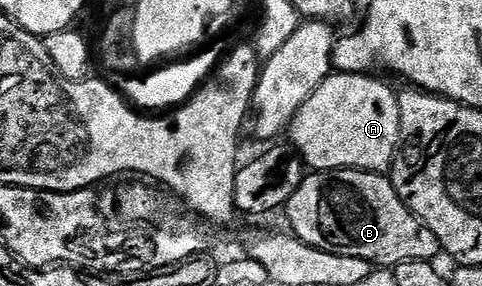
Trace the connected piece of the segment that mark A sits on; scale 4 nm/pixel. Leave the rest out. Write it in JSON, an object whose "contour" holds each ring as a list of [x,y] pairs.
{"contour":[[[332,73],[301,105],[291,120],[294,150],[312,172],[374,171],[383,173],[395,161],[401,142],[399,97],[387,83],[370,74]]]}

